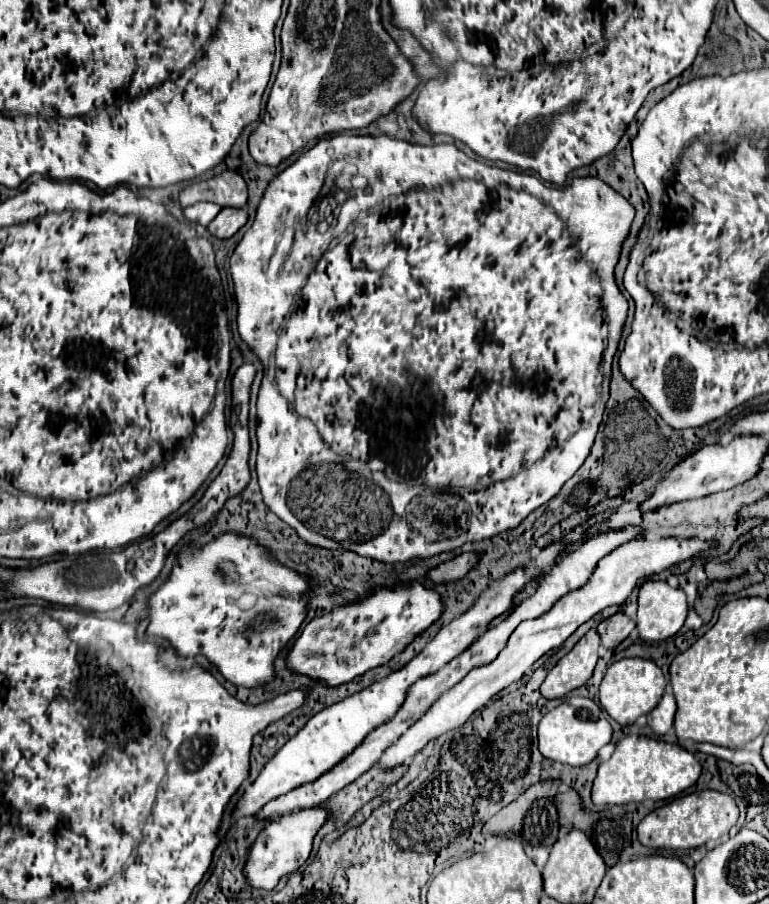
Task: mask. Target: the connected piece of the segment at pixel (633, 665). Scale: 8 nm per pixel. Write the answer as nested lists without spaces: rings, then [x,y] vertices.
[[[621,659],[607,669],[599,687],[599,701],[611,719],[615,719],[619,725],[631,725],[641,715],[647,715],[659,703],[665,685],[667,681],[665,681],[663,671],[653,661]]]

